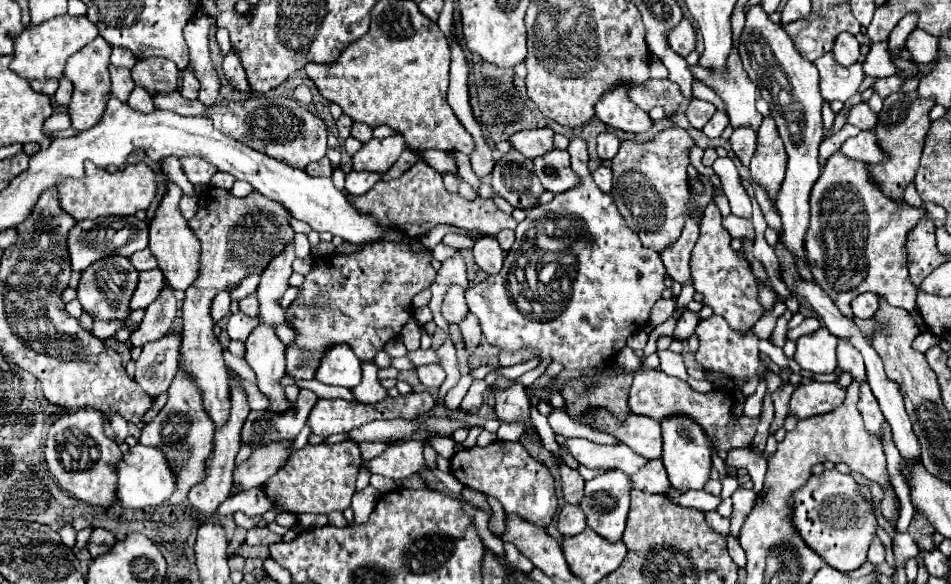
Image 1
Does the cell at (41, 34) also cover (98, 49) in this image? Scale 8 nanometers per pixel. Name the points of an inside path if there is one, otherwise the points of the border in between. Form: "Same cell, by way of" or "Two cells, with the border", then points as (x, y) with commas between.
Two cells, with the border (64, 77), (68, 59), (74, 53), (80, 51), (82, 47), (85, 47), (88, 43), (94, 41), (96, 37), (100, 36)

